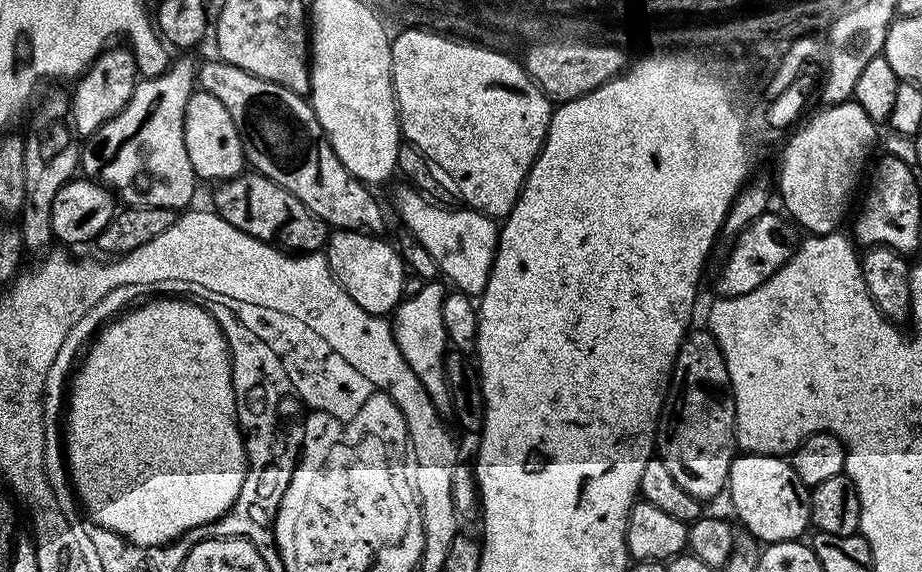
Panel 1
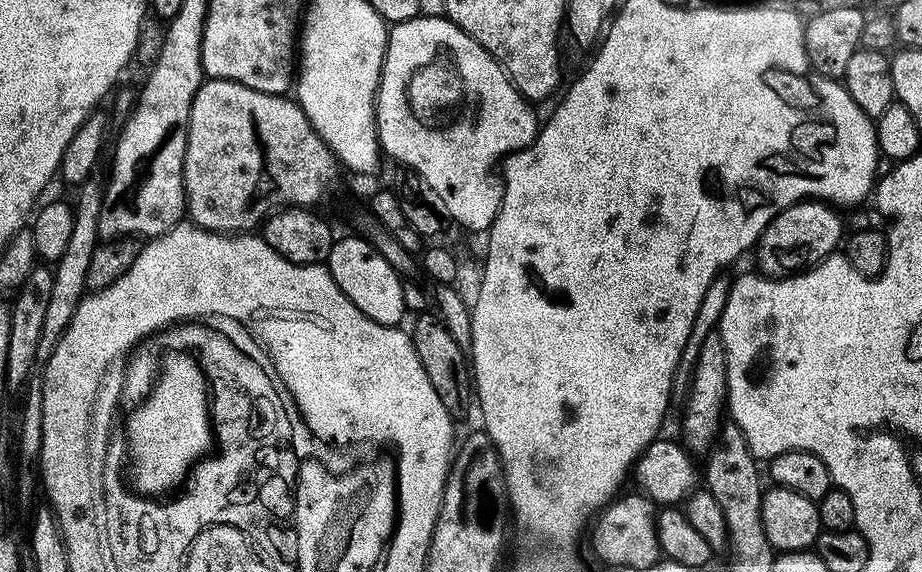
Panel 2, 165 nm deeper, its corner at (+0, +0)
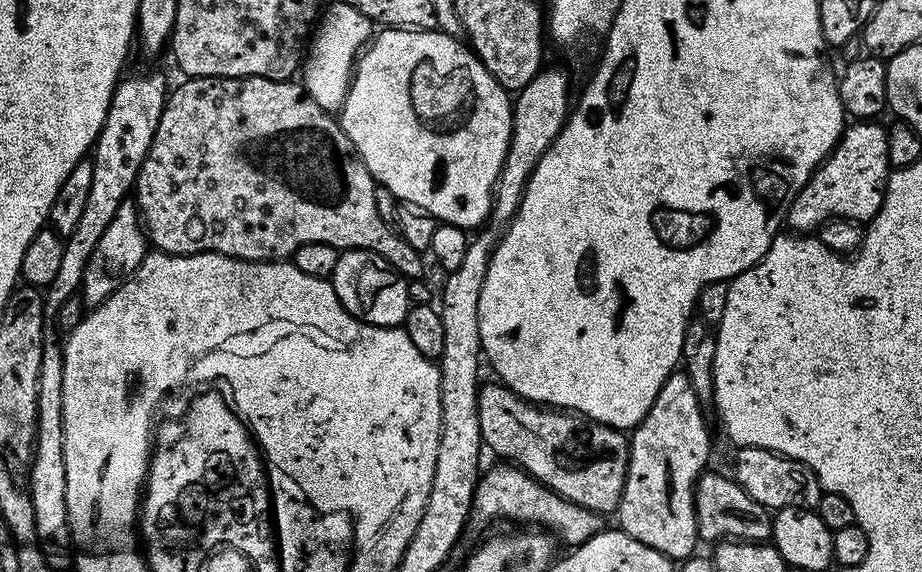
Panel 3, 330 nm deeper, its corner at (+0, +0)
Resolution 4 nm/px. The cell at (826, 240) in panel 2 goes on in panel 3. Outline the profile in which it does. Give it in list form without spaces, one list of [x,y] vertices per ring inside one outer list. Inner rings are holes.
[[[852,122],[845,127],[832,155],[816,169],[788,207],[786,224],[793,233],[812,234],[829,220],[870,222],[878,214],[888,185],[890,165],[885,125],[880,122]]]

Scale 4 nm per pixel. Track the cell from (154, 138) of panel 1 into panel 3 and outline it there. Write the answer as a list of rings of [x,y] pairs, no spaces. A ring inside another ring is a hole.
[[[126,202],[118,206],[118,214],[114,214],[114,222],[106,226],[106,234],[98,241],[98,246],[94,246],[94,254],[86,266],[86,274],[80,283],[79,296],[84,299],[85,309],[91,310],[98,307],[114,290],[118,290],[128,281],[128,277],[133,276],[140,268],[140,263],[150,251],[150,241],[142,227],[140,213],[132,202]]]

